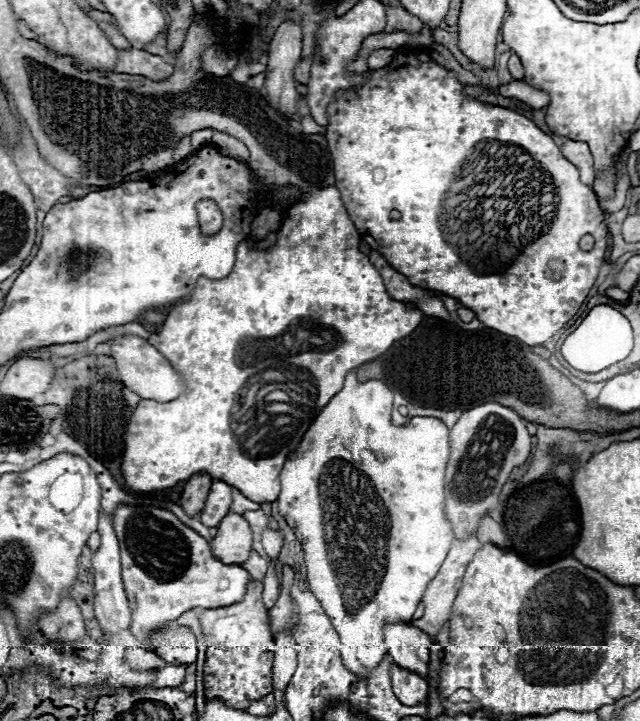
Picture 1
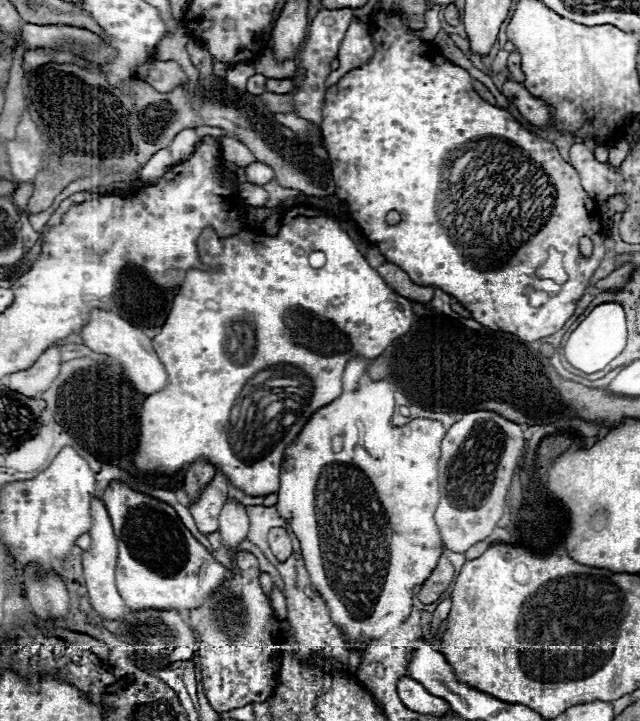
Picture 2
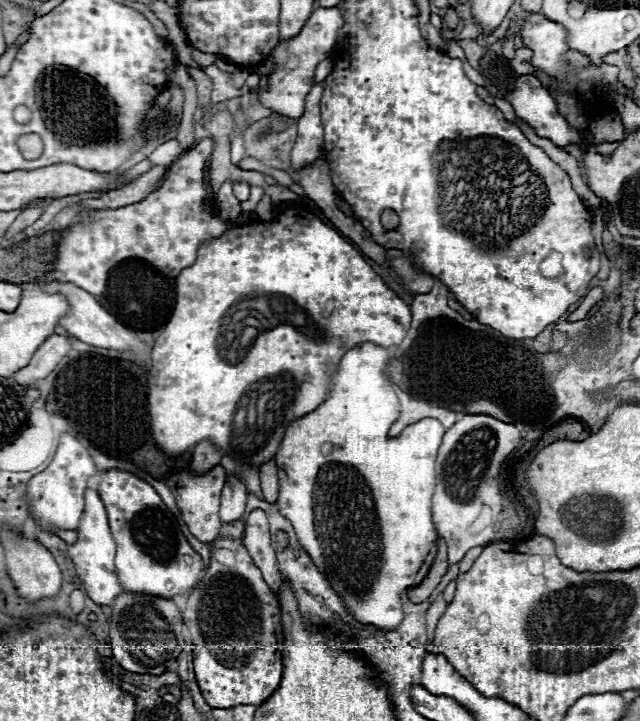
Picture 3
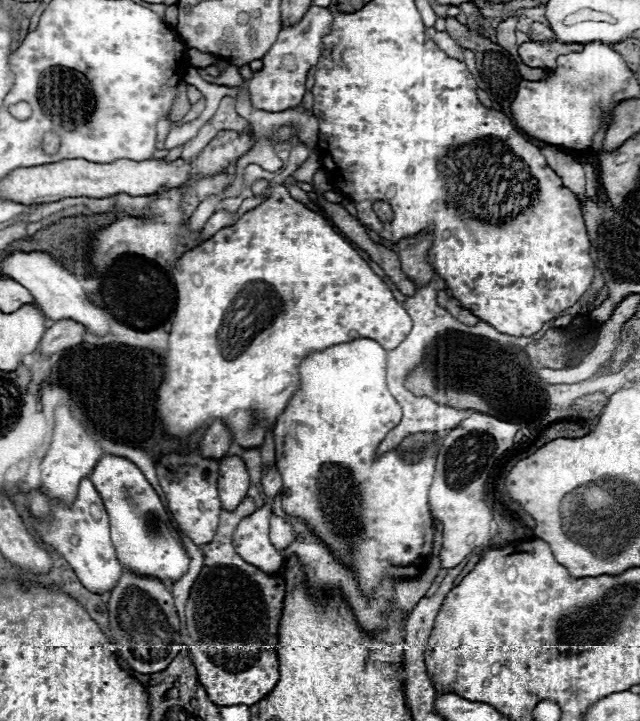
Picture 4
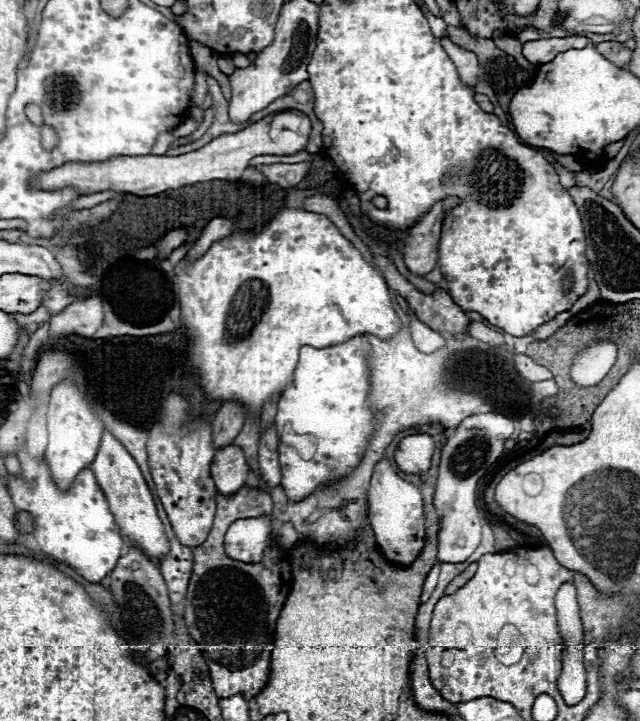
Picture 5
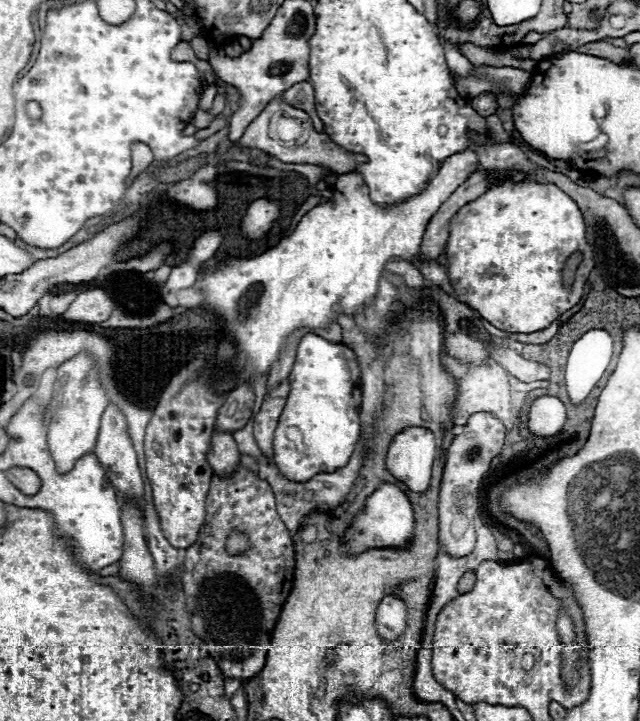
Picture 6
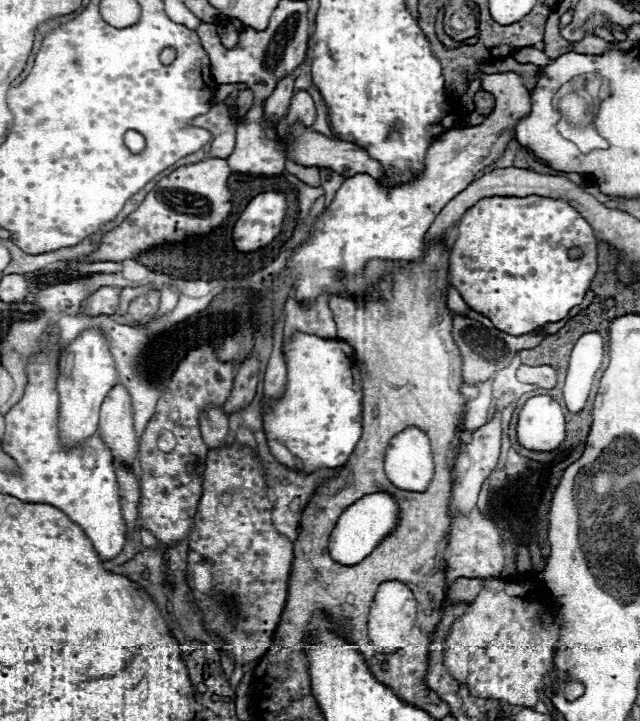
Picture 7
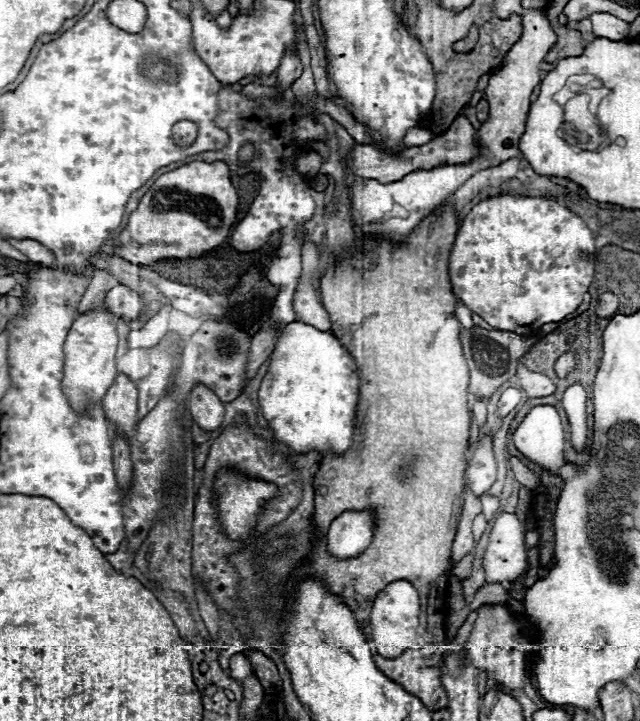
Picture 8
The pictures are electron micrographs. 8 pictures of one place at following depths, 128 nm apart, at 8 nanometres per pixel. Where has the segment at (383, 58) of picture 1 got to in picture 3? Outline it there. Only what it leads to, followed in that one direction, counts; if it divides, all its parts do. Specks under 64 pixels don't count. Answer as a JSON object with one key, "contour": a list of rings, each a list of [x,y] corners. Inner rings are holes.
{"contour":[[[322,82],[314,84],[304,100],[304,114],[298,118],[298,138],[290,152],[294,170],[306,168],[322,156],[322,122],[320,122]]]}

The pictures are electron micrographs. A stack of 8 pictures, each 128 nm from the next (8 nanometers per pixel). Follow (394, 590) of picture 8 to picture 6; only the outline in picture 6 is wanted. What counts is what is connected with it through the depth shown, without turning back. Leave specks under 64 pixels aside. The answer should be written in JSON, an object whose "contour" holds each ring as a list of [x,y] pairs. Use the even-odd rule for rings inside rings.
{"contour":[[[384,596],[376,610],[376,632],[380,640],[392,642],[398,640],[406,630],[408,608],[406,602],[396,596]]]}

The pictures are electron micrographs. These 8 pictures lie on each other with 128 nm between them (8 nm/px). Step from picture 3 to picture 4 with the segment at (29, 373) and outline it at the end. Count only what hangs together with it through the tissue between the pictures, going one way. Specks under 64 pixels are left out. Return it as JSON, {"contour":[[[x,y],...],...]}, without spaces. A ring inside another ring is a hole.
{"contour":[[[56,320],[42,336],[40,348],[46,356],[54,352],[62,352],[74,344],[80,344],[86,334],[86,328],[74,320]]]}

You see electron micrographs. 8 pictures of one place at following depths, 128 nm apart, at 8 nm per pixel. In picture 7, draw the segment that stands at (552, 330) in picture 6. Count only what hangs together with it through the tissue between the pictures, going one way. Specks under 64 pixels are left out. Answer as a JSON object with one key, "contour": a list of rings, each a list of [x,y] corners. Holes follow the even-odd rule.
{"contour":[[[454,316],[454,340],[456,340],[460,354],[462,354],[462,360],[464,360],[462,376],[464,376],[464,382],[468,382],[468,384],[480,384],[480,382],[490,380],[498,370],[502,370],[510,364],[514,354],[518,354],[520,350],[528,350],[528,348],[538,346],[542,338],[544,338],[542,334],[510,336],[510,334],[504,334],[496,328],[488,330],[480,322],[476,322],[468,316]]]}

